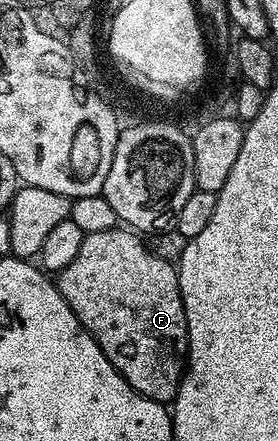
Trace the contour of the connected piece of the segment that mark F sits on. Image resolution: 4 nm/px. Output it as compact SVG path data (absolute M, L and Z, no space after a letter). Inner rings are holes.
M121 226L108 229L104 233L92 233L84 237L80 253L72 265L57 272L56 286L68 301L72 313L84 325L84 329L100 345L104 357L112 361L114 368L139 391L157 403L173 404L178 384L182 382L184 368L188 362L188 340L184 301L178 284L175 264L164 261L151 253L149 246L138 239L133 230Z

